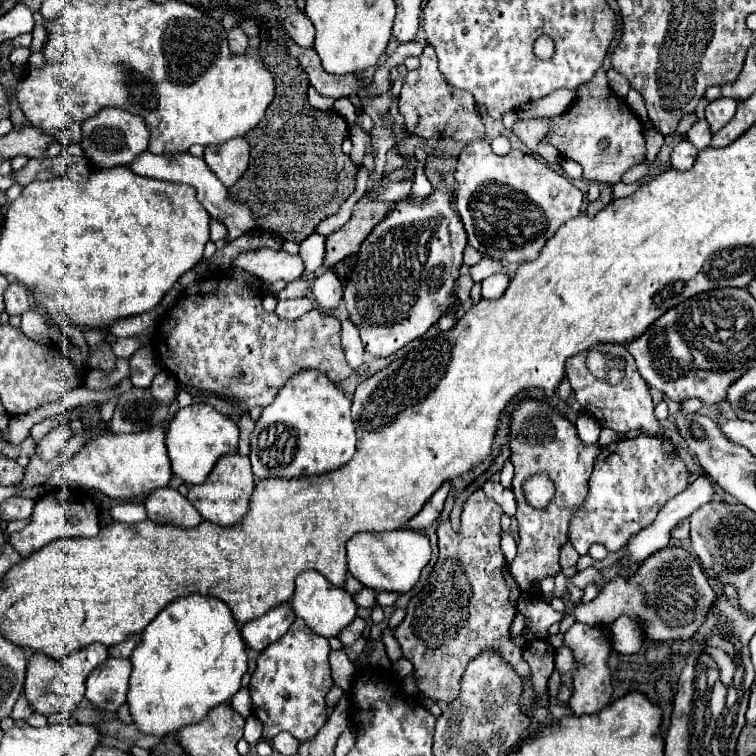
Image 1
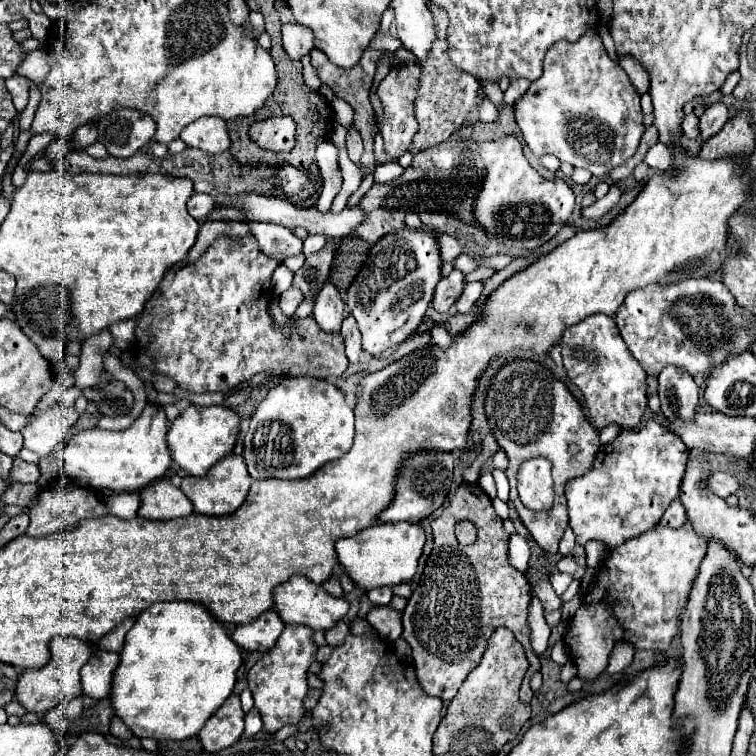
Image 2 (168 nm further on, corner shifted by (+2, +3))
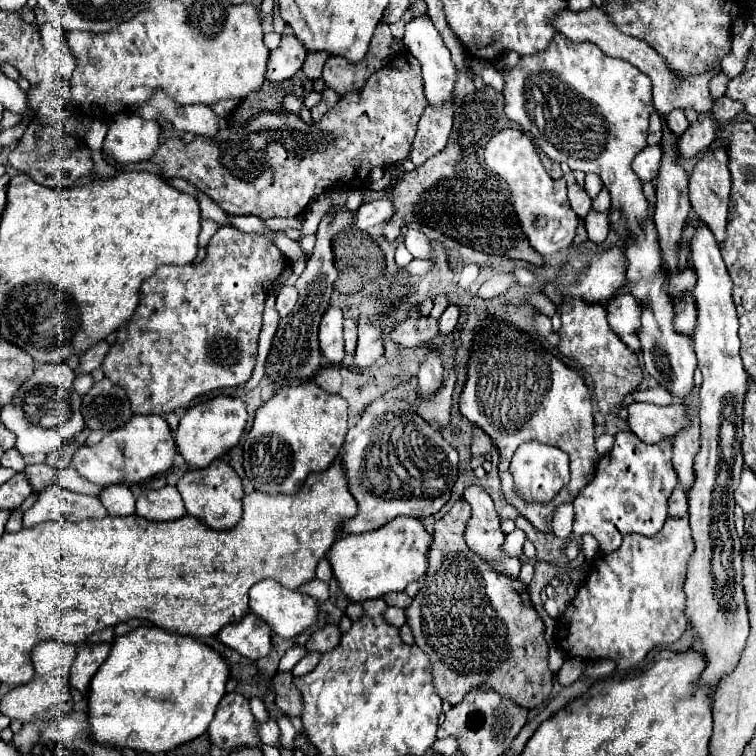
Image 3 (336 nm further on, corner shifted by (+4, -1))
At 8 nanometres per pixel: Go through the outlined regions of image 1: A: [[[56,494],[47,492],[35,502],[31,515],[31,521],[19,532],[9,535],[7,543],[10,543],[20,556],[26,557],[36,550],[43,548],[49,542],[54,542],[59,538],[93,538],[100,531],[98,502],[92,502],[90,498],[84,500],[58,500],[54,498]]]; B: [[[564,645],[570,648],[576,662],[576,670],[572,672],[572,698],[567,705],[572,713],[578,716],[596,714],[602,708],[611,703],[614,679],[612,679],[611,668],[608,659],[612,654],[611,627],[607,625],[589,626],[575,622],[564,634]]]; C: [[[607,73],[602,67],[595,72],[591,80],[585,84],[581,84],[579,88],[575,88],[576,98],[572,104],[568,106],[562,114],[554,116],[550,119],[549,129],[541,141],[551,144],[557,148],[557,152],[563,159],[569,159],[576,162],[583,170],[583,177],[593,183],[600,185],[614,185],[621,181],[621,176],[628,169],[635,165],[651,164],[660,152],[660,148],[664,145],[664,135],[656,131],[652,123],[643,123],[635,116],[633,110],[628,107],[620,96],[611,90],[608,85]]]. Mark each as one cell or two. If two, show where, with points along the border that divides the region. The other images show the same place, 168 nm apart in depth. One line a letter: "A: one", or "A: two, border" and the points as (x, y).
A: one
B: one
C: two, border (644, 124), (644, 139), (646, 142), (644, 162)

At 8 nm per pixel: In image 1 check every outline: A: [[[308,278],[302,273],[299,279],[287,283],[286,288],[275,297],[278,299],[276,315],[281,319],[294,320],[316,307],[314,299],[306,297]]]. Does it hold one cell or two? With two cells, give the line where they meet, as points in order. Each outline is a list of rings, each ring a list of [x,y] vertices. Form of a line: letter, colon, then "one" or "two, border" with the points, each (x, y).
A: two, border (305, 296), (291, 298), (278, 300)

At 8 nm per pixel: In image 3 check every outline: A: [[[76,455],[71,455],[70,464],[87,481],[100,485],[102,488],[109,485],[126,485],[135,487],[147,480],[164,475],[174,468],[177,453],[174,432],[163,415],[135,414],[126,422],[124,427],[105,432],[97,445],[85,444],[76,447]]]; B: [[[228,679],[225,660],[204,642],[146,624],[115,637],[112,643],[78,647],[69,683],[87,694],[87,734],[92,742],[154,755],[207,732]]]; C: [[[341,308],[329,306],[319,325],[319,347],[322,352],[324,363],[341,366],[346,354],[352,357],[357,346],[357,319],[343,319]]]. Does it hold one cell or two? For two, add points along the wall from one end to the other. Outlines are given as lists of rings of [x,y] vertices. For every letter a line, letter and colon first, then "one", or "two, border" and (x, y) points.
A: one
B: two, border (111, 643), (109, 652), (89, 681), (87, 693)
C: two, border (343, 319), (342, 338), (346, 353)

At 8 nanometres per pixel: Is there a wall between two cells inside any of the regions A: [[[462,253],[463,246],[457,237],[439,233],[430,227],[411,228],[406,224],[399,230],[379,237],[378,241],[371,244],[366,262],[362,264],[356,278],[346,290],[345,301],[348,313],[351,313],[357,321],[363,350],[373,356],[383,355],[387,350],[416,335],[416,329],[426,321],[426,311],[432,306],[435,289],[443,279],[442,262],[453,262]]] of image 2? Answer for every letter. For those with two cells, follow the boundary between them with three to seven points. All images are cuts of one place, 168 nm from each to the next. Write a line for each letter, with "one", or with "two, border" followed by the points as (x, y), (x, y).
A: two, border (438, 232), (439, 256), (442, 261)

